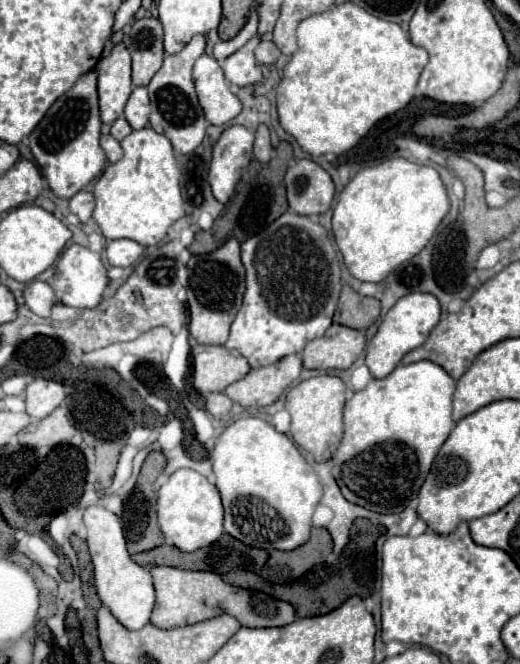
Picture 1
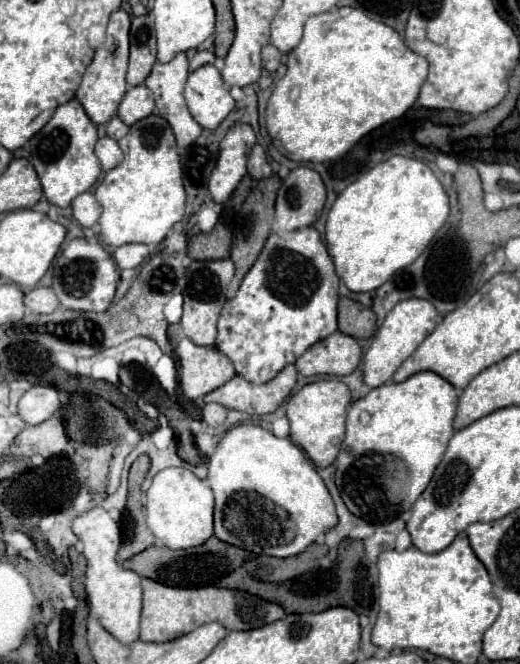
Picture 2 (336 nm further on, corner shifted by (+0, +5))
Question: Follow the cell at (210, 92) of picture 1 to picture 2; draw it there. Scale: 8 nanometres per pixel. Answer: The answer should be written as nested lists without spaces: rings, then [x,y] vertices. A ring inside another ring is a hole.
[[[212,64],[190,72],[184,98],[192,118],[208,130],[214,130],[234,108],[234,98],[230,96],[218,68]]]

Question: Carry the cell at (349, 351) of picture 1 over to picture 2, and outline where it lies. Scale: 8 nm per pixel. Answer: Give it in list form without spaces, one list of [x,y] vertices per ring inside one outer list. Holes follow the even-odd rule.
[[[338,330],[308,348],[308,352],[304,352],[300,360],[296,360],[296,368],[302,376],[346,376],[356,370],[356,366],[360,364],[360,356],[362,350],[358,340]]]

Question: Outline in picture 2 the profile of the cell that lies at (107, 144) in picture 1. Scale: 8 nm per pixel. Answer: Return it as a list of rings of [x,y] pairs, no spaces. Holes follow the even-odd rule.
[[[104,136],[104,138],[100,138],[96,142],[96,156],[98,156],[100,164],[102,164],[102,170],[108,172],[108,170],[112,170],[112,168],[116,168],[120,164],[122,150],[120,150],[116,140],[112,140],[110,136]]]

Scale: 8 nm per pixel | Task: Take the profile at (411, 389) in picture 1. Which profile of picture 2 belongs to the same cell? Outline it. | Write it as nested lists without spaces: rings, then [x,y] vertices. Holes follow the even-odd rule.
[[[422,370],[406,378],[404,382],[388,382],[378,388],[372,388],[364,398],[352,402],[346,418],[346,438],[342,442],[340,454],[336,458],[336,486],[346,508],[370,522],[370,524],[386,524],[396,518],[408,520],[410,508],[418,500],[418,496],[428,486],[436,466],[440,464],[448,440],[454,434],[454,414],[456,414],[458,392],[456,388],[438,376],[436,372]]]

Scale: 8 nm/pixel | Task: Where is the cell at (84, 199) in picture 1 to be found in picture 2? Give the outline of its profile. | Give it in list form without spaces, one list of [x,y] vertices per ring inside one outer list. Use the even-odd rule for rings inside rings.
[[[92,192],[80,194],[80,196],[72,202],[72,210],[74,210],[74,218],[76,218],[76,220],[80,222],[80,226],[84,226],[84,228],[92,228],[92,226],[98,222],[100,212],[102,212],[102,208],[100,208],[100,204],[98,204],[98,200],[94,198]]]

